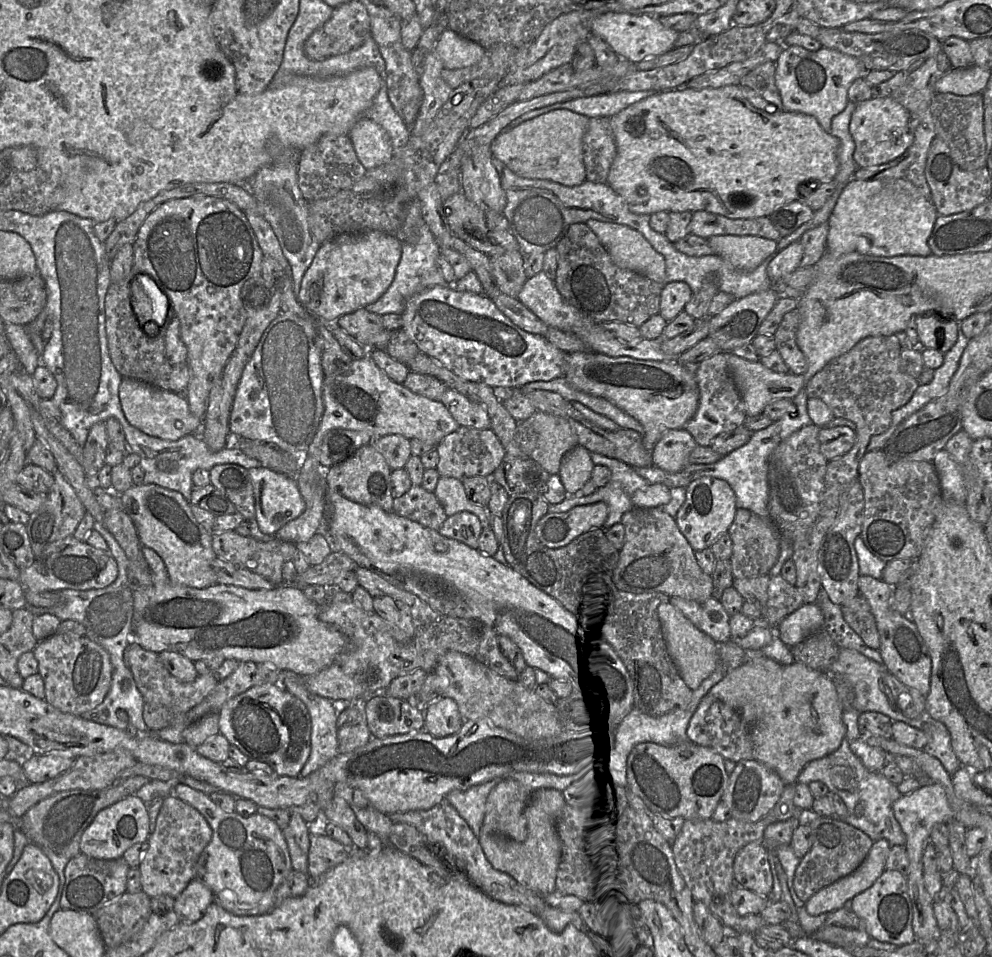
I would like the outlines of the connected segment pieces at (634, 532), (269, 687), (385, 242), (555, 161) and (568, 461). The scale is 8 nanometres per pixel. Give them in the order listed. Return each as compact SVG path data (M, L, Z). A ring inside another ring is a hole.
M633 507L623 515L620 522L625 527L625 542L619 551L616 565L616 582L621 588L633 593L661 592L669 597L679 597L698 603L712 597L712 577L705 574L698 565L695 551L679 530L675 518L660 507Z
M264 684L254 686L242 694L226 702L218 712L219 716L219 734L225 736L231 745L236 746L250 760L257 760L268 764L278 776L298 777L302 768L305 766L311 752L311 719L304 703L286 691L280 684Z
M373 230L338 235L319 247L296 298L321 322L333 324L340 316L365 308L386 292L400 257L401 243L395 236Z
M557 109L502 130L491 142L494 158L502 161L516 175L529 179L550 180L564 186L573 187L586 181L583 162L583 137L588 128L589 118L565 109Z
M580 445L563 457L558 474L567 495L575 494L590 480L594 466L591 452Z

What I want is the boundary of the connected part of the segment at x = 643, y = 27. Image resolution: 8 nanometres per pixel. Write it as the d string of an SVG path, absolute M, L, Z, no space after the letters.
M606 12L597 16L591 26L591 34L604 40L614 52L630 62L638 63L646 58L658 56L675 48L678 31L663 26L658 17L648 14Z

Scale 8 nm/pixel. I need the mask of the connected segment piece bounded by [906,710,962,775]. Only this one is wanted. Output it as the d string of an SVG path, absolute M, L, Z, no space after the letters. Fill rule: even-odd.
M926 710L916 719L906 717L906 722L926 733L928 742L923 750L937 758L949 774L954 775L962 767L953 751L950 733L944 724L933 719Z

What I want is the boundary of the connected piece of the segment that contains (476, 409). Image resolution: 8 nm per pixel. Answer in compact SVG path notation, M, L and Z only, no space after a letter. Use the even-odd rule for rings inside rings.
M447 389L439 401L445 405L459 426L476 429L490 427L490 418L486 409L467 396Z

